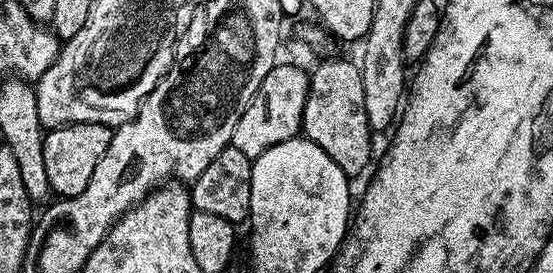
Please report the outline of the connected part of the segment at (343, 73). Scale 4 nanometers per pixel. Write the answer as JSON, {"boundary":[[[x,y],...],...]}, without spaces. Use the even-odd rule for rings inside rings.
{"boundary":[[[324,61],[308,78],[306,107],[302,115],[302,133],[309,141],[318,143],[349,179],[356,176],[372,161],[374,130],[366,119],[366,98],[362,91],[360,66],[352,61]]]}

